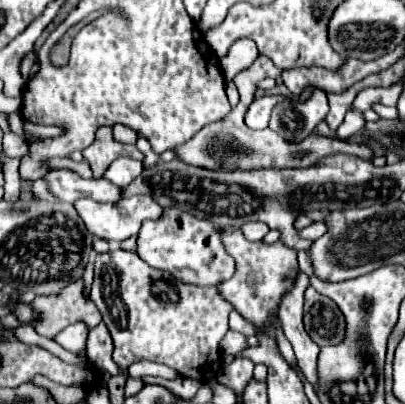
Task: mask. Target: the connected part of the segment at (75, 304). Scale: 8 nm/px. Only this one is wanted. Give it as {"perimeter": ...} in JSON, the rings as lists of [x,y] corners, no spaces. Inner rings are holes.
{"perimeter":[[[83,282],[69,284],[61,296],[37,296],[33,306],[39,310],[39,320],[33,324],[35,330],[47,338],[53,338],[61,328],[85,320],[89,328],[101,322],[99,308],[83,298]]]}

